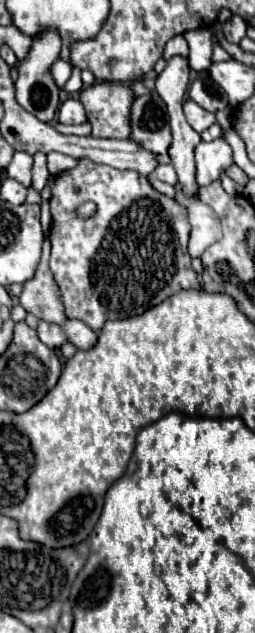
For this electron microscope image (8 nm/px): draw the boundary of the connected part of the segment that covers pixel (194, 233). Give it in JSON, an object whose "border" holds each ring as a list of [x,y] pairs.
{"border":[[[177,188],[177,202],[181,202],[187,210],[189,210],[189,222],[191,222],[191,238],[189,242],[193,246],[189,246],[189,254],[193,258],[201,256],[211,244],[215,244],[221,238],[221,226],[219,226],[219,218],[215,216],[215,212],[203,204],[199,198],[183,198],[181,190]]]}

